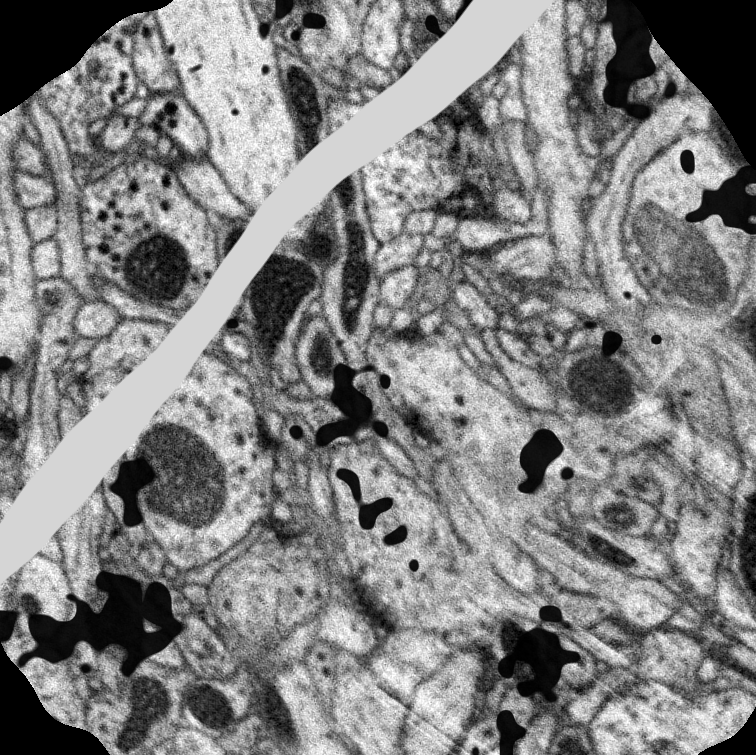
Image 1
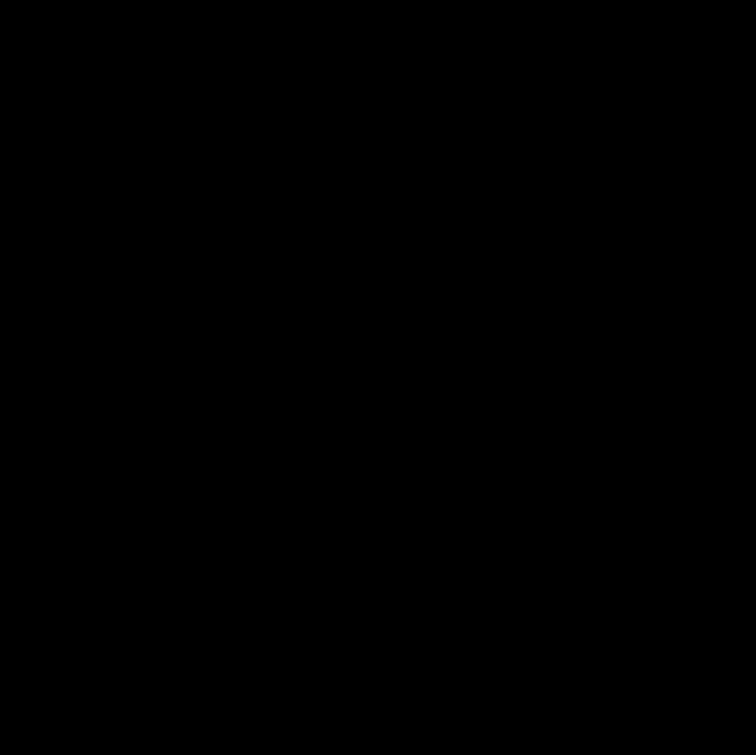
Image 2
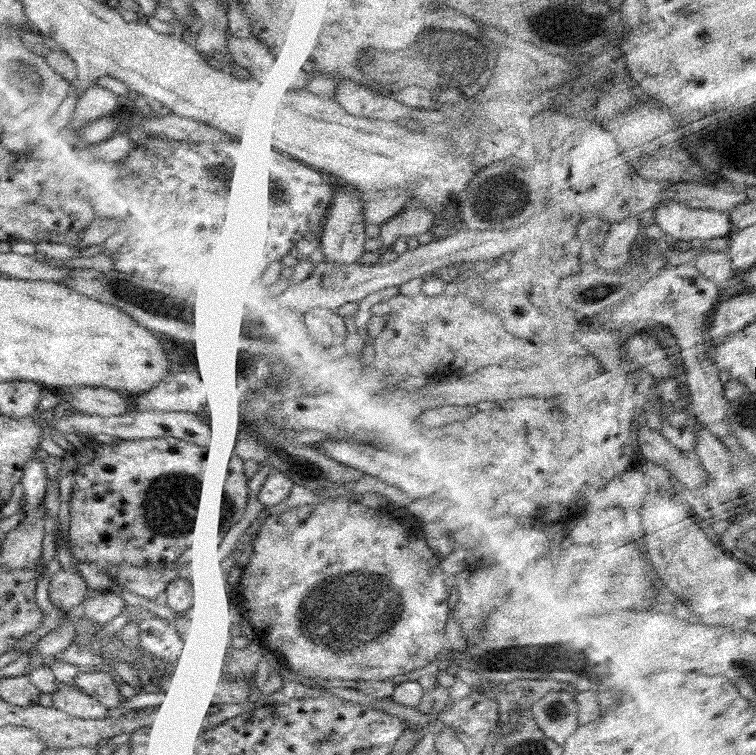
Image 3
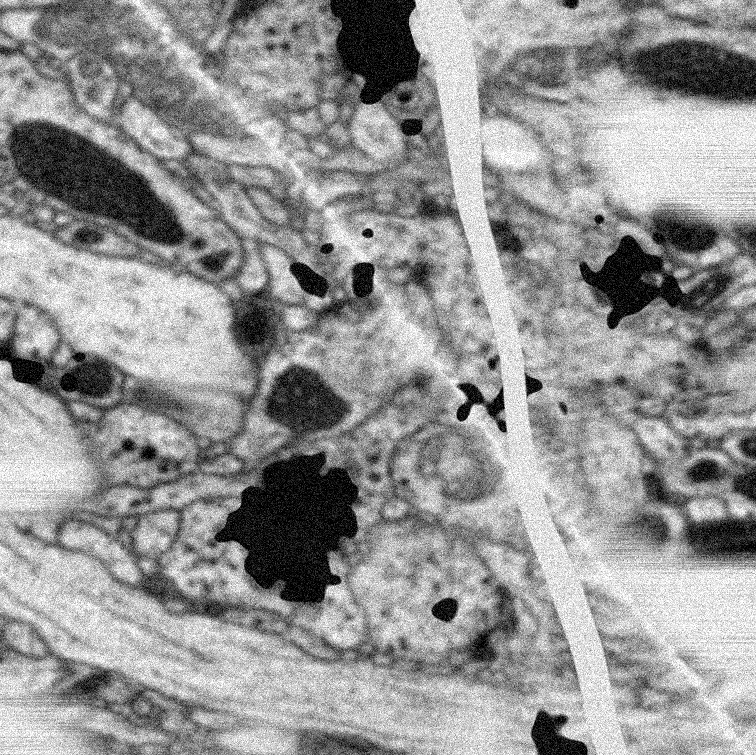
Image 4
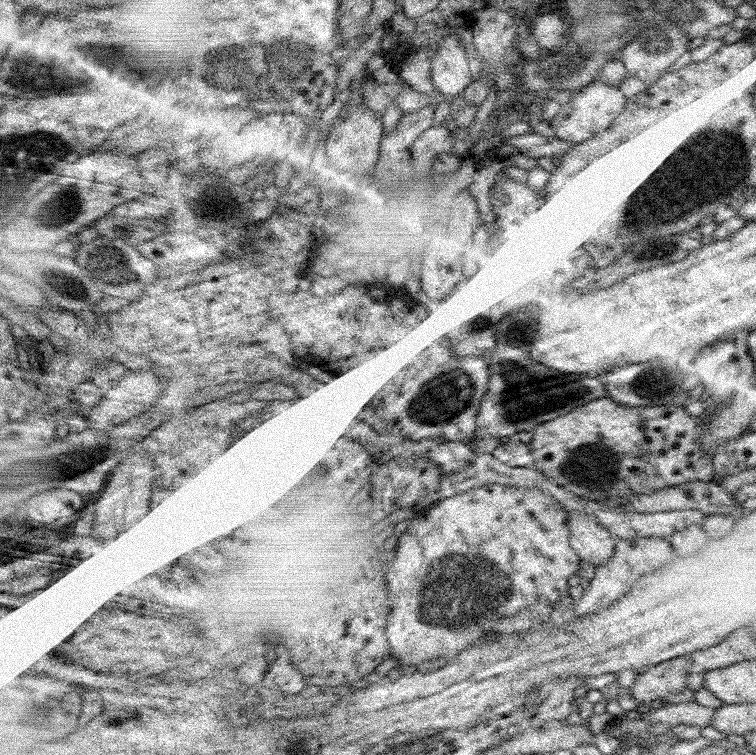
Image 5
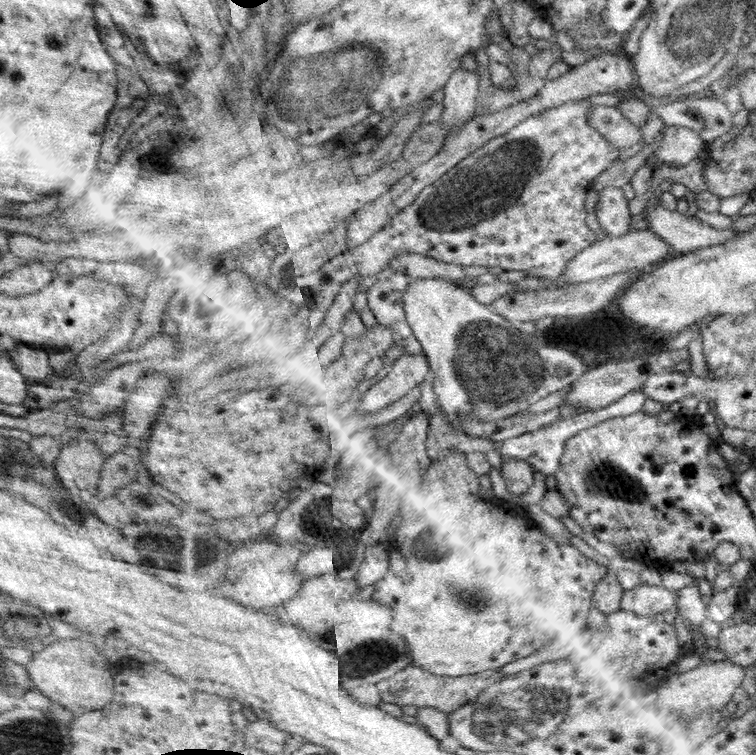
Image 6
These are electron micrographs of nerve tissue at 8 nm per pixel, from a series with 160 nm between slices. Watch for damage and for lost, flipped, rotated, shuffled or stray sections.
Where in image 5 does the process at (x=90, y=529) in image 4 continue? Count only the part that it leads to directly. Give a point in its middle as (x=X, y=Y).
(x=643, y=554)

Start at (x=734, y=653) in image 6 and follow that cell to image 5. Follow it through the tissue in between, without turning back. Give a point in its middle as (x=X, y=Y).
(x=667, y=682)

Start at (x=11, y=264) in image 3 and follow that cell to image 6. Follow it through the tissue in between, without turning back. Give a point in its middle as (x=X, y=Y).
(x=638, y=251)

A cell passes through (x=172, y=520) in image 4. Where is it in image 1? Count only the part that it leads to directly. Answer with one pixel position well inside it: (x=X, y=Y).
(x=96, y=320)

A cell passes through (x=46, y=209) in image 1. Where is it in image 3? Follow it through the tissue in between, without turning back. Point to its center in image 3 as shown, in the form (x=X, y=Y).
(x=67, y=590)

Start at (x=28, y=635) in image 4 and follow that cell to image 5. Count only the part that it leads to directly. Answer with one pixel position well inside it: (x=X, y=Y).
(x=738, y=646)

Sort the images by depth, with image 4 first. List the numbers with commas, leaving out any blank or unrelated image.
4, 5, 1, 3, 6

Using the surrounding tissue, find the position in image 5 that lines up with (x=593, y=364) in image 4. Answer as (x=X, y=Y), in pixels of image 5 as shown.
(x=150, y=347)

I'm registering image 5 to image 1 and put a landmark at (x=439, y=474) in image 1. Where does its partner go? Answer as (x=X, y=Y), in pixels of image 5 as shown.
(x=256, y=376)

